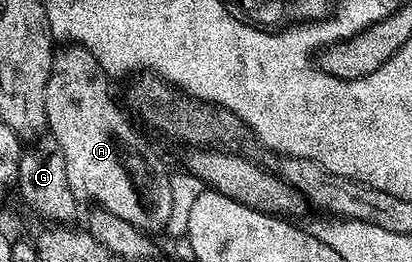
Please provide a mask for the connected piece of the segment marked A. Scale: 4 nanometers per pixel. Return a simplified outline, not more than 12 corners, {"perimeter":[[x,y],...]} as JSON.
{"perimeter":[[84,47],[44,96],[75,196],[145,235],[176,204]]}

